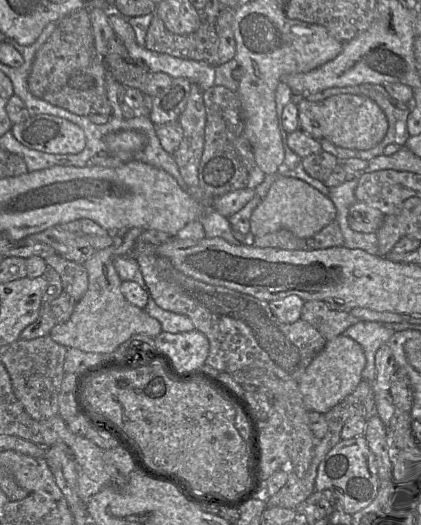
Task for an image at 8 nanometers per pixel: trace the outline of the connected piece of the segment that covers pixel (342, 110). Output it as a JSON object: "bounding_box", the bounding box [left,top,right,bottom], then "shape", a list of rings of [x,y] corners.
{"bounding_box":[297,94,388,151],"shape":[[[353,94],[333,95],[319,102],[302,99],[297,105],[299,128],[315,139],[326,139],[342,148],[364,151],[378,145],[388,130],[382,109],[370,98]]]}

